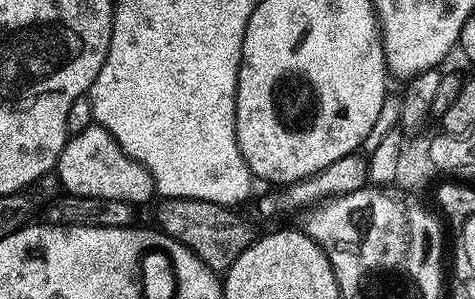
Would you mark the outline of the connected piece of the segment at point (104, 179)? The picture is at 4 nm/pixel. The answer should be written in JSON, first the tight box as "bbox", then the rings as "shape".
{"bbox":[55,122,157,206],"shape":[[[93,122],[90,127],[81,132],[69,135],[64,144],[62,154],[56,160],[55,175],[60,175],[60,184],[69,196],[85,196],[86,198],[114,198],[118,202],[126,202],[133,206],[151,201],[157,195],[156,187],[152,181],[152,175],[134,158],[130,158],[118,146],[118,142],[110,133],[99,124]]]}

